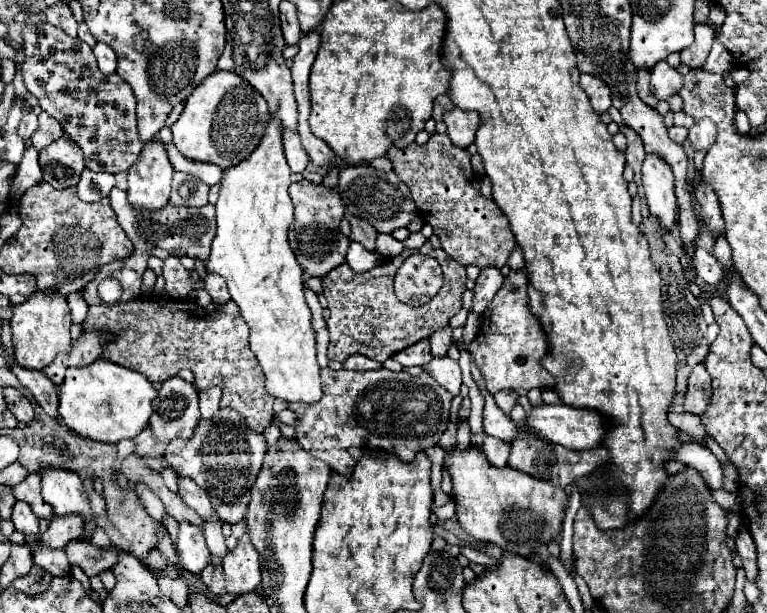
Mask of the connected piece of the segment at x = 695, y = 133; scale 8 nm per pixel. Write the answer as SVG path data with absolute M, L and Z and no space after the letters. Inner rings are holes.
M701 119L701 121L695 121L695 125L689 129L689 143L695 151L705 151L711 149L711 145L715 143L715 123L711 119Z

